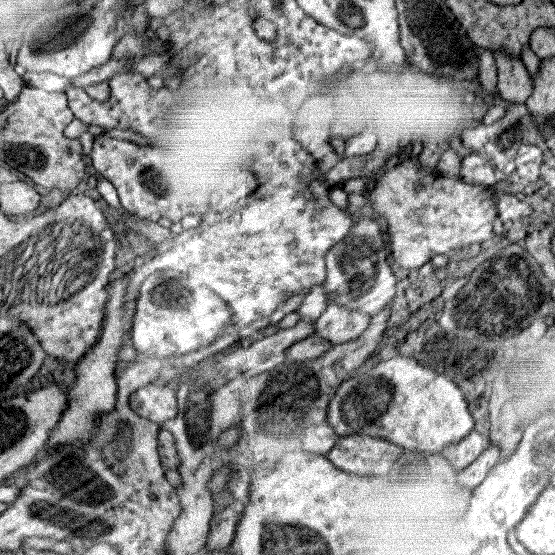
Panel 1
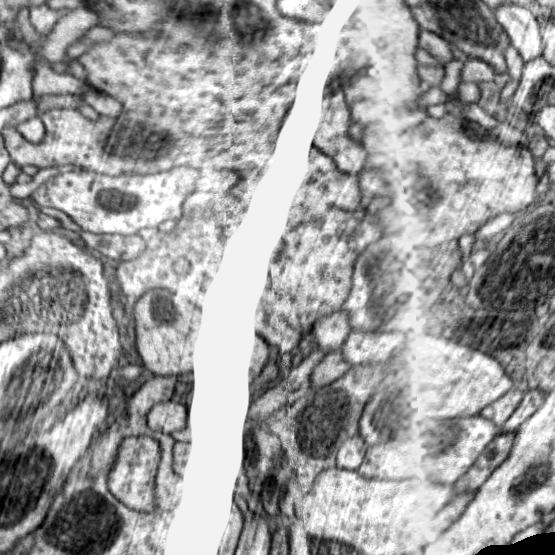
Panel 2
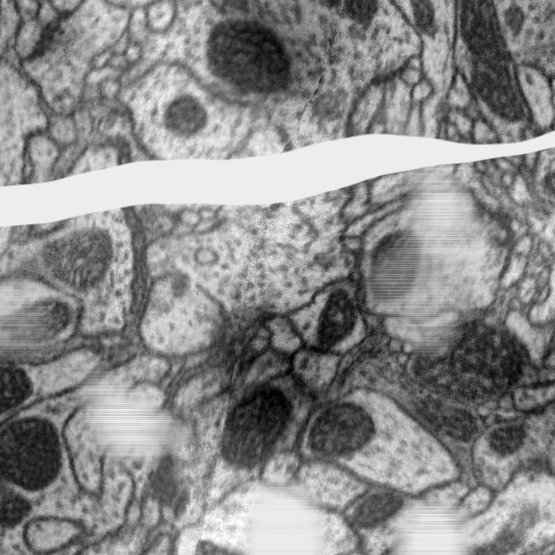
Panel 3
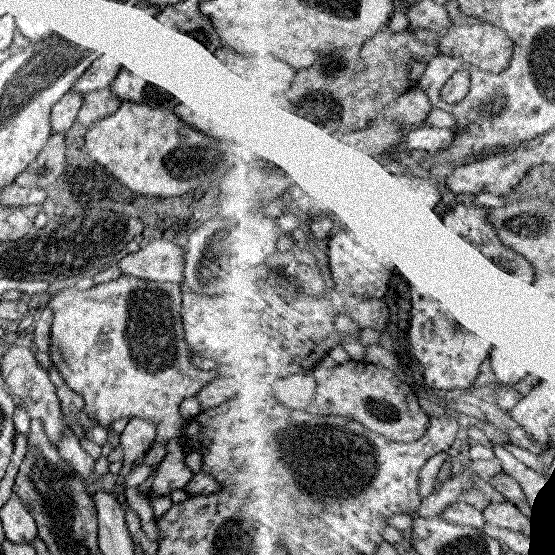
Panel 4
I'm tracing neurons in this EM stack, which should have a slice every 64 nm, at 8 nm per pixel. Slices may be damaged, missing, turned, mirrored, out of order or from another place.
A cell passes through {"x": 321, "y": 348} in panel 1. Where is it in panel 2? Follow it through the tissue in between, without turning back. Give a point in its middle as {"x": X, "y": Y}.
{"x": 333, "y": 367}

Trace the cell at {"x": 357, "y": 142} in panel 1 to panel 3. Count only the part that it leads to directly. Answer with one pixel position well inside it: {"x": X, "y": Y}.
{"x": 388, "y": 189}

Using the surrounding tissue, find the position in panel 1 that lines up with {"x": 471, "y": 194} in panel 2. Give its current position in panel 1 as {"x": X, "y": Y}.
{"x": 440, "y": 226}

